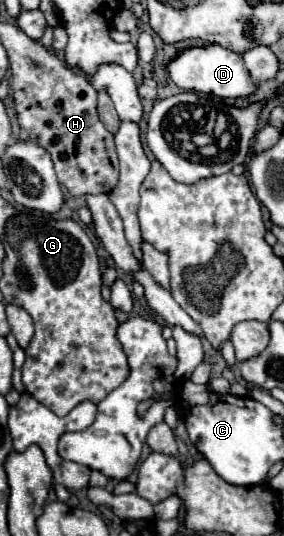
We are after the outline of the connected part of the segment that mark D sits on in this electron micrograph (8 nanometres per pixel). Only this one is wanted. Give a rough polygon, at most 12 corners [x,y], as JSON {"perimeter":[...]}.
{"perimeter":[[206,45],[168,65],[180,89],[250,97],[256,83],[240,55]]}

